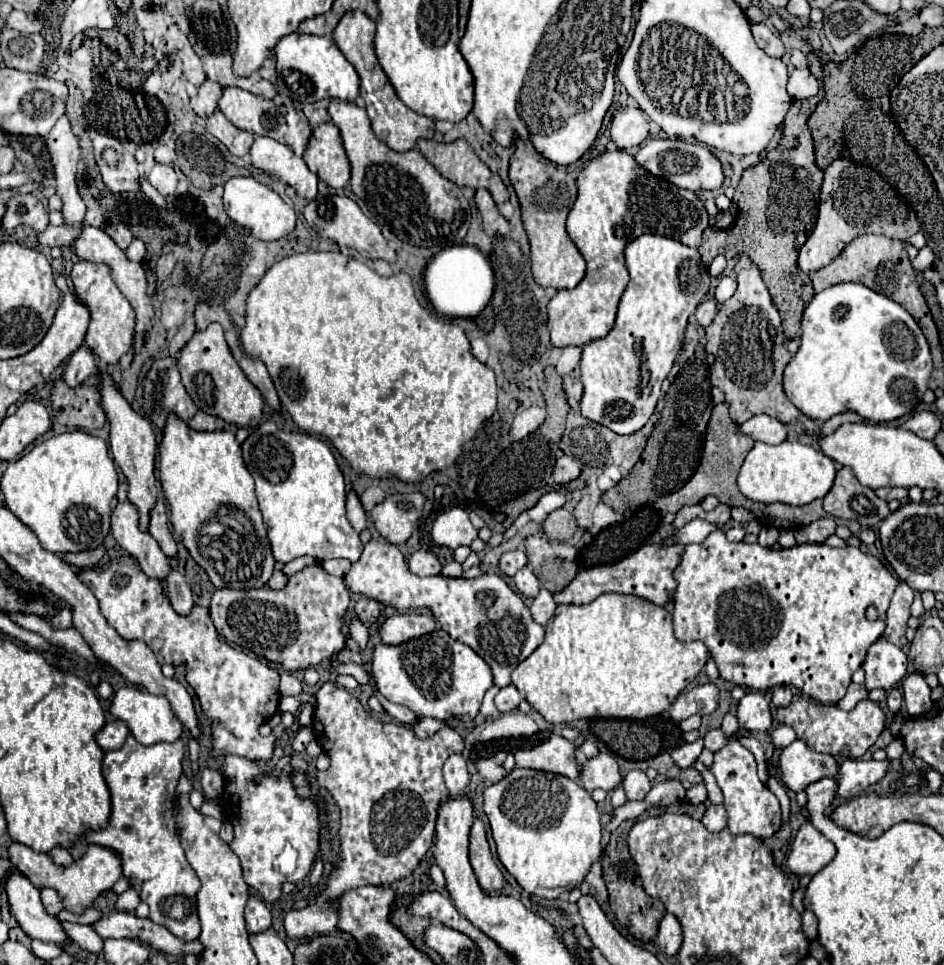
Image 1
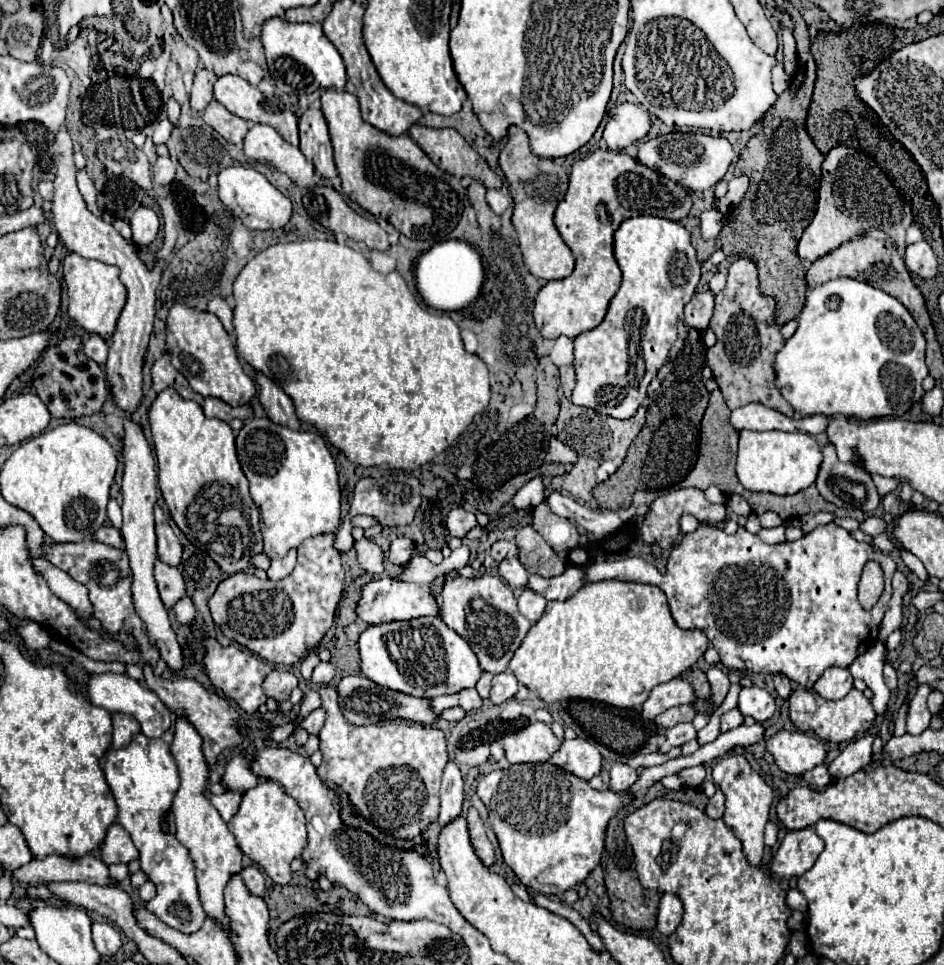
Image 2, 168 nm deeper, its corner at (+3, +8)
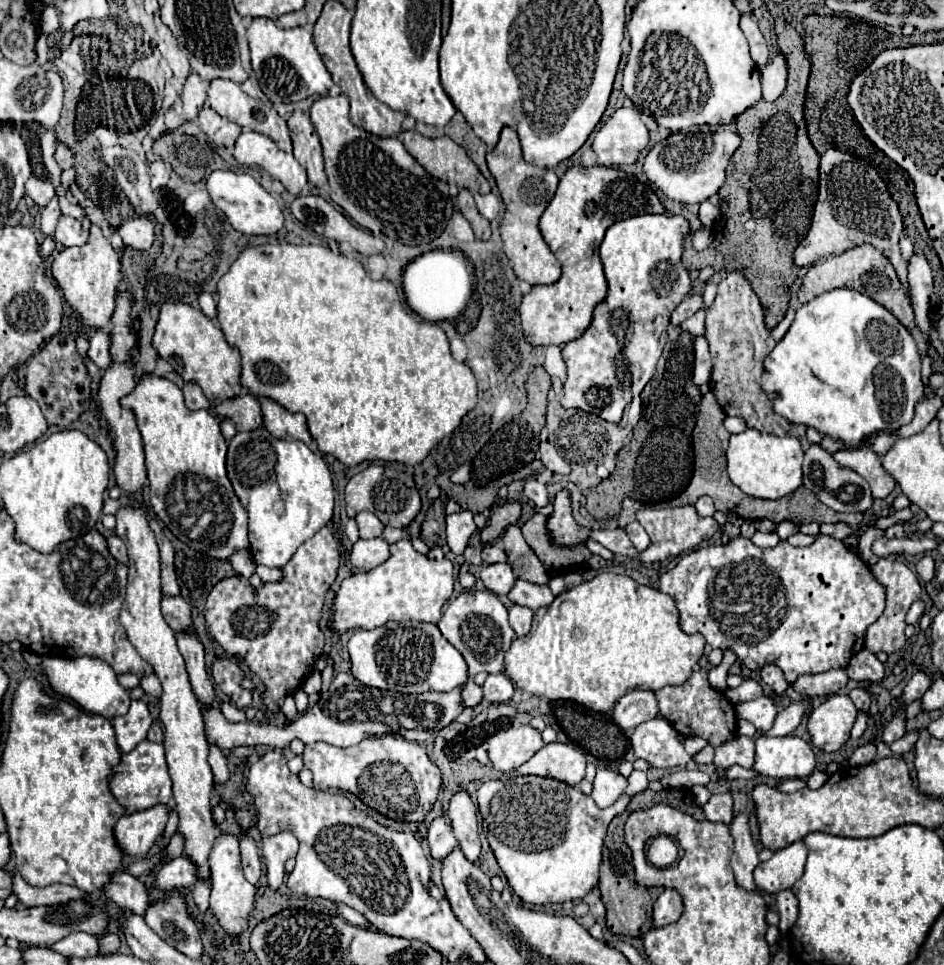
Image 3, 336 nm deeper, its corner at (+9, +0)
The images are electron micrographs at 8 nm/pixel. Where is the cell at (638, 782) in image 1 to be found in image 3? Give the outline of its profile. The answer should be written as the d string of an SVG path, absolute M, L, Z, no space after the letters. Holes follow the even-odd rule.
M602 768L602 770L596 772L590 796L592 796L592 800L596 802L598 808L608 808L624 794L626 784L628 782L626 782L626 778L620 772Z

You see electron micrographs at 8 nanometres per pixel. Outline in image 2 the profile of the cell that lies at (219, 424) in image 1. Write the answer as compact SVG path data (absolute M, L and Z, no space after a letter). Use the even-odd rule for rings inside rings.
M206 398L204 404L202 404L202 410L204 410L204 416L206 418L220 418L224 422L230 422L234 418L246 420L246 418L252 416L252 408L250 406L232 408L232 406L228 406L226 402L222 402L218 398Z

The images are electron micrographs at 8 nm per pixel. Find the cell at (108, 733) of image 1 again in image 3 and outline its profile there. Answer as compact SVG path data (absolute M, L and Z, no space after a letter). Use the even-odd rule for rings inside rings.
M134 700L130 704L130 710L124 716L112 718L112 724L116 728L118 746L126 754L146 738L152 726L152 716L148 712L148 706L142 700Z

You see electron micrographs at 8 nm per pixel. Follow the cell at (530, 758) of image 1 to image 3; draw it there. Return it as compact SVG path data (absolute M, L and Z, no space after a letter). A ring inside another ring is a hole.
M510 726L488 738L488 758L500 772L512 772L544 746L540 732L526 726Z

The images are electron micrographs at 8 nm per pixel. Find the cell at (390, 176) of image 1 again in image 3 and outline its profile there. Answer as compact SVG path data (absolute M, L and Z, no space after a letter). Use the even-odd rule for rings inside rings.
M344 94L338 96L322 96L310 108L310 120L320 136L326 176L330 182L330 198L342 206L354 222L372 230L374 234L384 234L402 244L418 246L428 244L438 238L450 216L450 198L440 188L440 184L408 154L404 144L398 138L380 138L364 132L354 126L348 116L348 98Z

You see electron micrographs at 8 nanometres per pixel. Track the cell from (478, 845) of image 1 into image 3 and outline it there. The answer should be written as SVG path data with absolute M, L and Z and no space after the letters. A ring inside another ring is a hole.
M460 790L448 802L448 818L452 822L454 836L458 840L460 850L470 862L480 858L480 840L478 840L478 824L476 824L476 806L470 796Z

